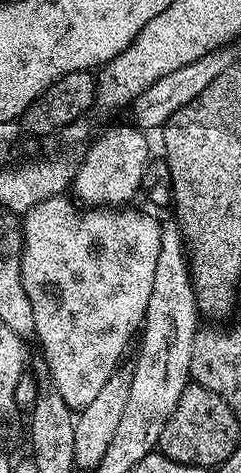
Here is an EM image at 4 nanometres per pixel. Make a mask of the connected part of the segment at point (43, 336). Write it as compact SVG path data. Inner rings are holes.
M59 195L38 202L22 217L24 230L24 250L20 256L22 263L22 283L26 287L26 295L30 299L30 307L34 307L34 323L36 324L35 340L44 344L43 358L48 362L48 374L58 395L66 399L66 403L74 411L84 409L98 394L102 392L102 386L106 379L114 375L114 371L121 364L120 356L128 345L128 339L132 332L137 332L138 326L143 322L144 312L150 303L150 291L154 291L154 267L158 267L158 251L160 250L161 222L155 221L148 213L133 207L84 207L81 213L76 213L77 202L71 196Z

